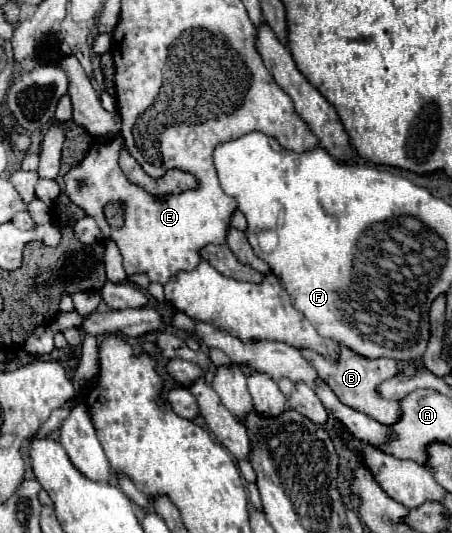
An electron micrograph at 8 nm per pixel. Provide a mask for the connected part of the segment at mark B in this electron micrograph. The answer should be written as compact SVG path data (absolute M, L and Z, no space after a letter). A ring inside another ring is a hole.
M340 345L340 357L338 357L336 363L324 359L322 355L318 355L316 351L310 351L310 349L298 349L298 351L302 351L304 359L310 359L314 369L318 371L318 377L338 395L338 399L342 399L342 403L346 403L348 407L354 407L356 411L362 411L364 415L370 415L372 419L376 419L382 425L398 423L398 419L402 417L400 403L382 399L382 395L378 395L378 385L384 383L386 379L392 379L398 373L396 361L392 361L392 359L374 359L374 361L370 361L370 359L350 351L344 345Z

